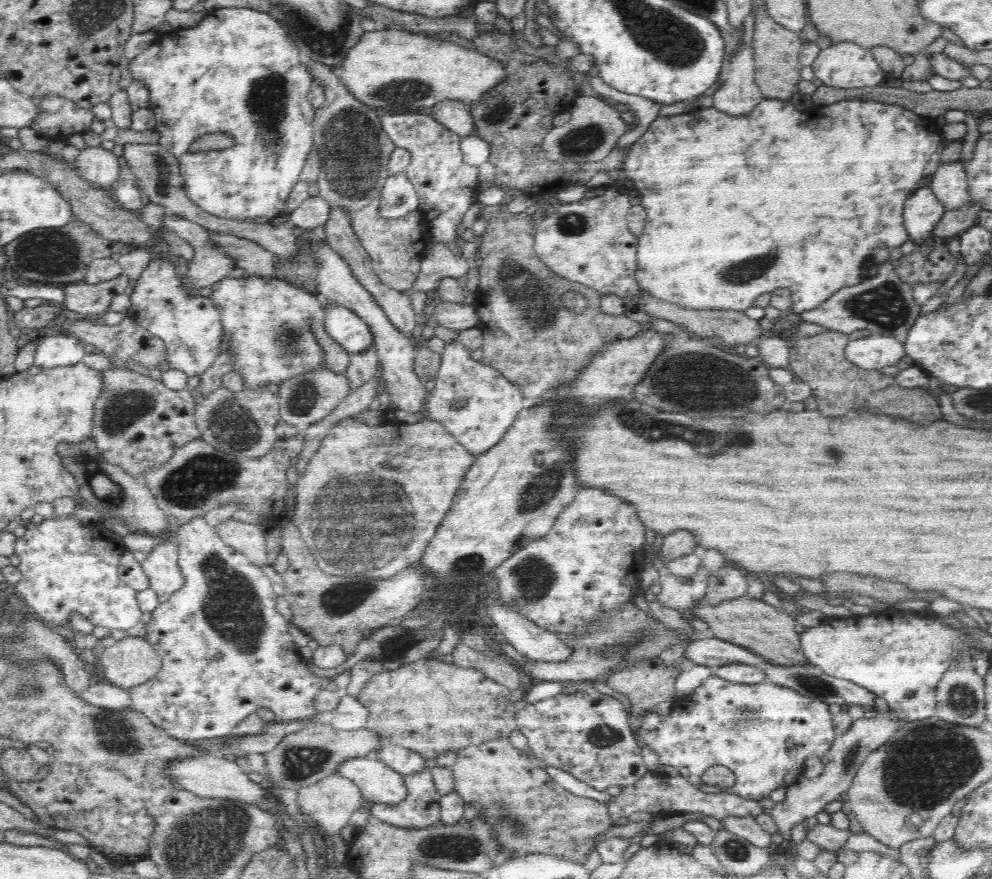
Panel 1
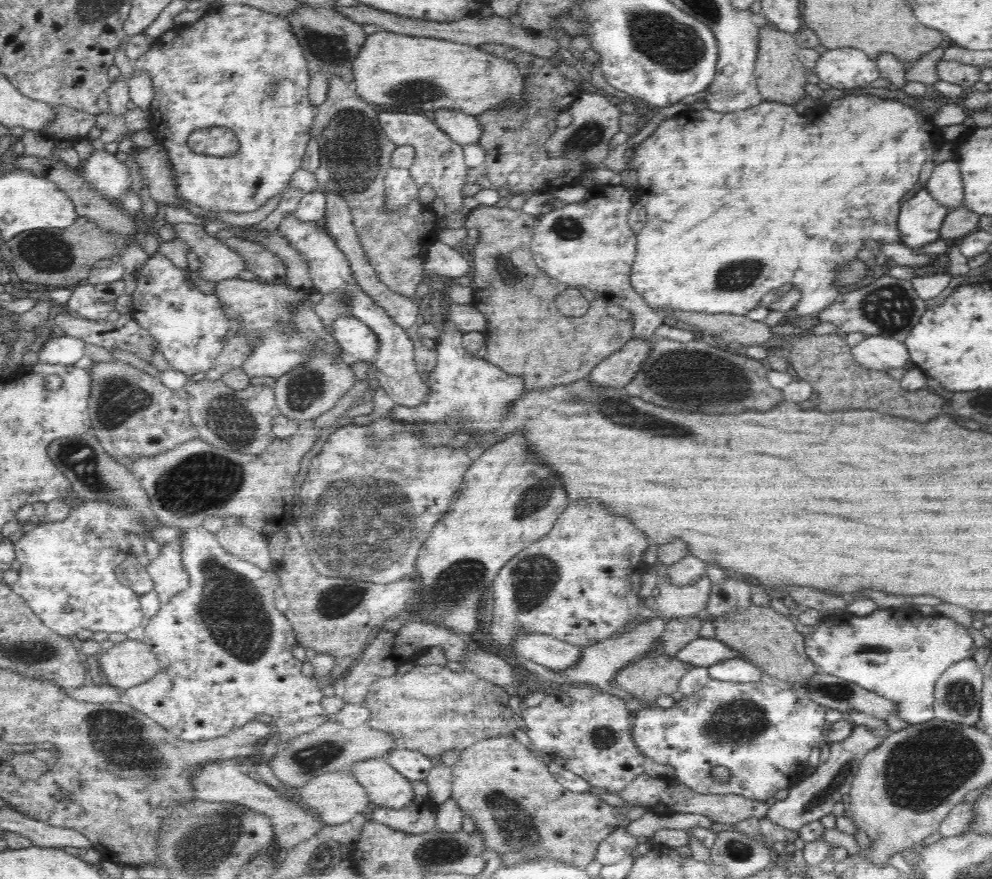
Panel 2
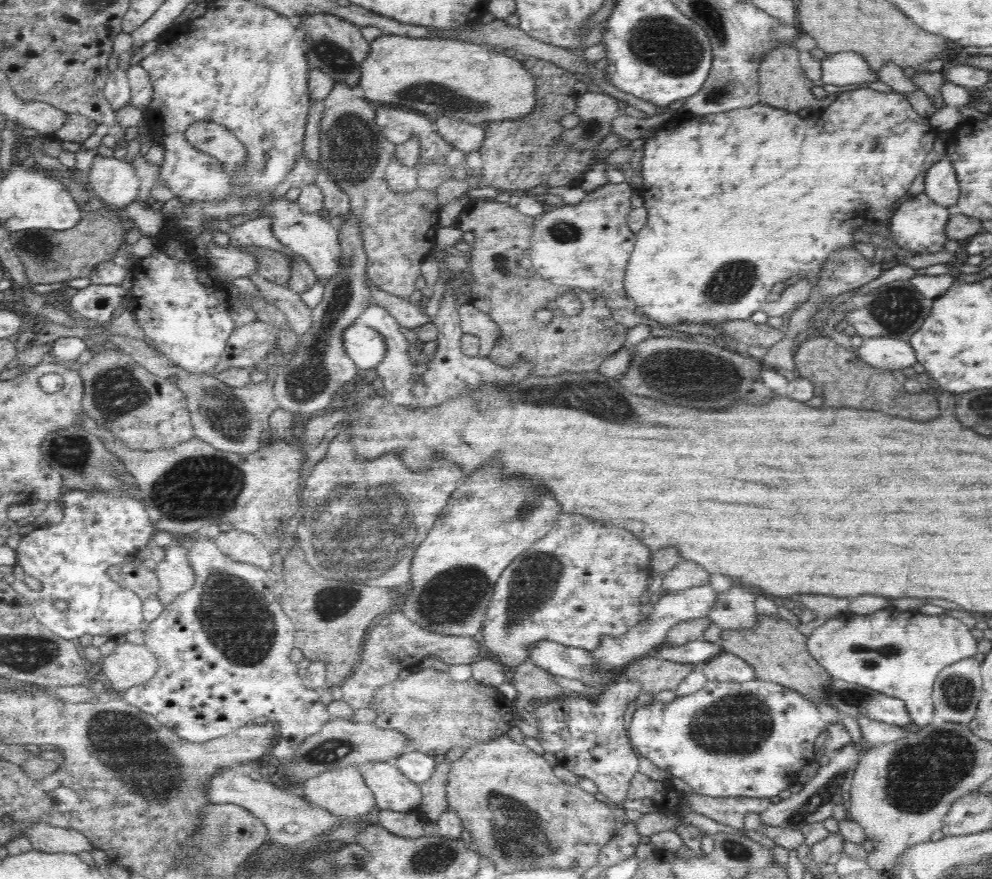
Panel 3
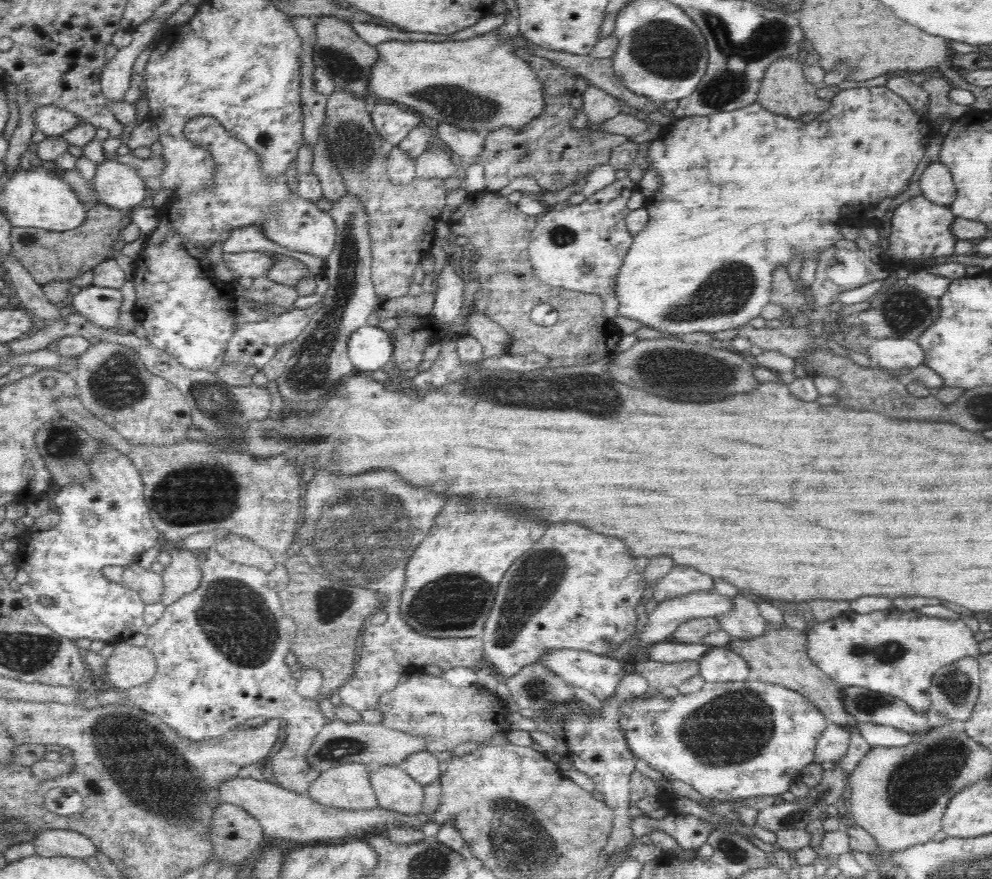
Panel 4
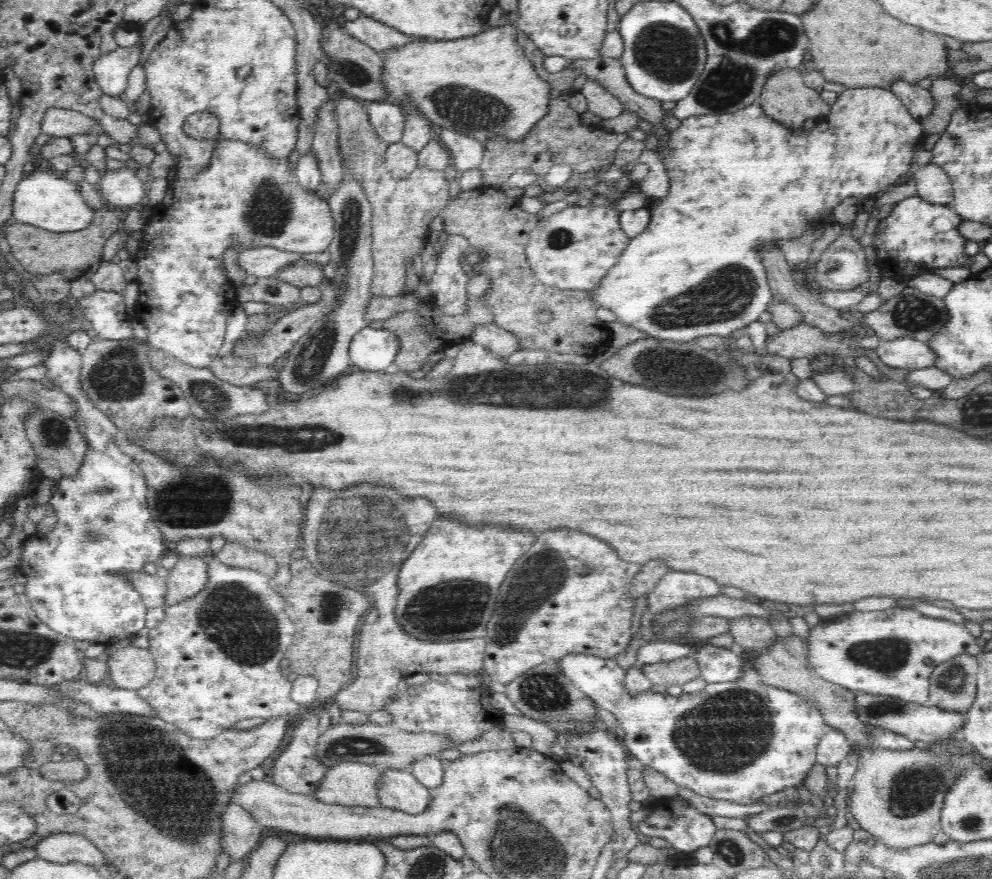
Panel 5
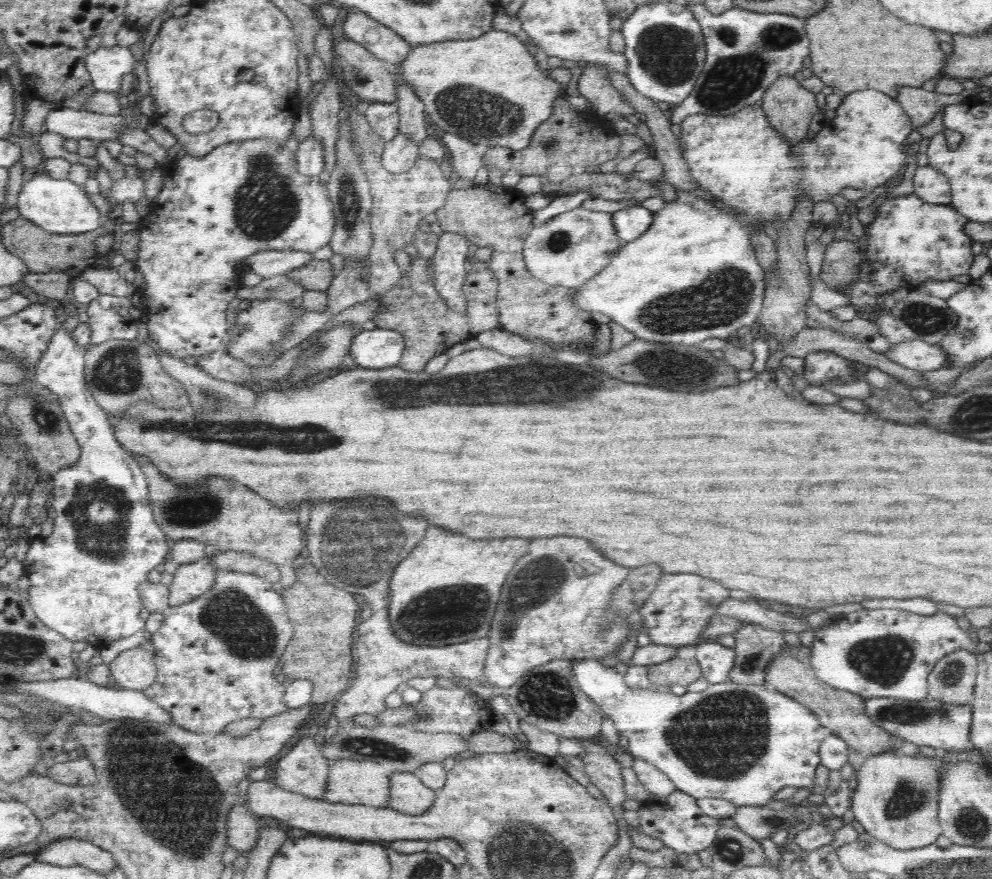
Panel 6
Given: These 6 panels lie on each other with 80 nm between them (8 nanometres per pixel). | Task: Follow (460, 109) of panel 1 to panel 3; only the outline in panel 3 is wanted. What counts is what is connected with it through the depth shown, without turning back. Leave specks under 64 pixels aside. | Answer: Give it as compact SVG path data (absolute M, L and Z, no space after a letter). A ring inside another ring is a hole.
M446 116L438 117L434 126L446 142L464 154L482 148L485 138L483 126L469 124L464 120L456 120Z

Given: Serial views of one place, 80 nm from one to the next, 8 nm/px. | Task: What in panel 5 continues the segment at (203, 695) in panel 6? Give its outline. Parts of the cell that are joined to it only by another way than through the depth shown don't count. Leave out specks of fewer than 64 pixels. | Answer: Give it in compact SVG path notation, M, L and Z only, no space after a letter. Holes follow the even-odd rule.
M214 553L205 558L208 565L206 586L196 596L182 600L180 604L165 606L164 620L149 630L148 650L156 665L156 676L137 690L138 696L154 709L156 717L196 739L214 738L245 719L296 718L297 726L290 729L294 733L291 743L268 764L272 764L276 785L288 792L312 795L329 769L315 759L317 738L321 735L319 716L314 713L314 708L292 700L292 682L287 672L280 668L280 662L295 640L296 627L285 614L285 603L280 594L270 588L269 577L254 569L226 565Z

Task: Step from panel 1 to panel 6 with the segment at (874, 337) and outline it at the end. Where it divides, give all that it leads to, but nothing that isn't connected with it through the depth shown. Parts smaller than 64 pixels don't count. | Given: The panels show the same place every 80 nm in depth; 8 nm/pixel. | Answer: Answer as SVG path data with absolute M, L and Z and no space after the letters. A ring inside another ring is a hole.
M921 340L893 344L883 353L892 362L920 373L948 368L949 363L949 356L943 348L938 344L928 344Z

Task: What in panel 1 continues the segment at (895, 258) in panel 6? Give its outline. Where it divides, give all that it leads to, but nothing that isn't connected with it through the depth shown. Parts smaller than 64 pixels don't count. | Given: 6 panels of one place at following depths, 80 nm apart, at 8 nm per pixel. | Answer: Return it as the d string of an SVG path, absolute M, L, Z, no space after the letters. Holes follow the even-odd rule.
M852 42L831 43L821 49L811 67L815 78L836 88L878 86L885 78L871 51ZM764 98L749 113L749 116L734 118L711 107L678 114L678 116L656 118L642 137L630 146L620 174L621 177L628 178L634 183L641 196L641 204L632 205L628 213L630 233L639 238L638 268L634 274L639 289L652 293L652 296L660 300L682 307L745 311L760 295L772 293L776 288L786 287L791 292L791 300L794 301L794 312L801 314L822 304L834 294L835 290L861 283L861 270L867 265L867 260L874 250L894 249L909 241L921 244L932 237L933 228L946 212L945 206L938 200L930 185L916 190L918 188L916 184L925 178L924 168L928 160L943 142L941 133L928 130L928 124L922 120L924 118L920 115L903 107L856 98L826 105L822 110L814 112L812 116L796 110L790 101ZM658 228L668 230L668 234L664 234L664 238L658 238Z

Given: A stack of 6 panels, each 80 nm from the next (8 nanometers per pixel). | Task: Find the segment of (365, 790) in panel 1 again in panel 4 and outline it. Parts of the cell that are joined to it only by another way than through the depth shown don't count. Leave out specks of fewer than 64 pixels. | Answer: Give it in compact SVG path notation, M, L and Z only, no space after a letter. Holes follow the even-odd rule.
M400 765L373 766L369 781L380 808L409 815L421 812L423 785L416 782Z

